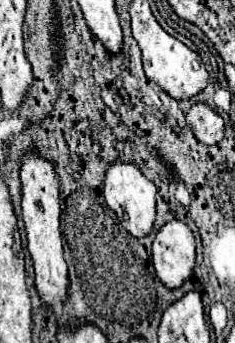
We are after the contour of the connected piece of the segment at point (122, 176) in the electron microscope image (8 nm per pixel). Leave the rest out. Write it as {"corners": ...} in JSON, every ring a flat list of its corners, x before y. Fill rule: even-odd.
{"corners":[[115,162,113,166,109,166,107,176,105,176,105,186,103,186,103,198,105,198,107,206,117,214,121,226,133,238,143,238,153,230,155,194,157,194,155,184,151,180,147,180,137,166,123,164,123,162]]}

